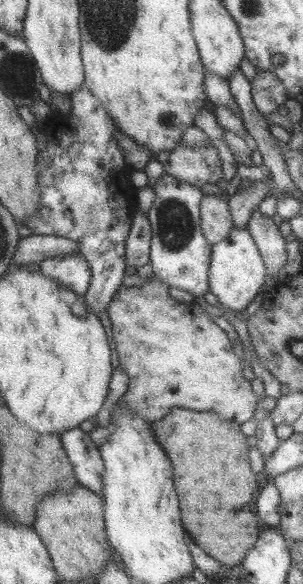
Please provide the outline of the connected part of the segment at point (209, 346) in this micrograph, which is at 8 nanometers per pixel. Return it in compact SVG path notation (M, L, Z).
M145 281L139 286L126 287L121 284L121 287L117 289L109 305L107 306L107 317L109 318L111 329L112 329L112 340L115 344L115 350L118 354L118 366L127 374L128 377L128 388L121 397L119 397L115 409L110 413L110 418L115 418L119 414L119 408L127 410L127 412L133 412L137 416L141 416L143 420L147 422L154 422L155 420L160 420L171 408L181 408L188 409L196 412L215 412L219 414L223 420L229 420L235 424L245 423L245 421L253 418L253 413L255 413L255 408L257 406L262 407L268 413L276 405L276 399L266 394L262 396L257 396L251 390L250 382L241 374L241 363L235 353L233 353L233 346L230 343L227 335L221 328L219 328L214 321L209 317L209 314L198 305L197 303L187 303L179 302L169 295L168 286L163 284L161 281Z

